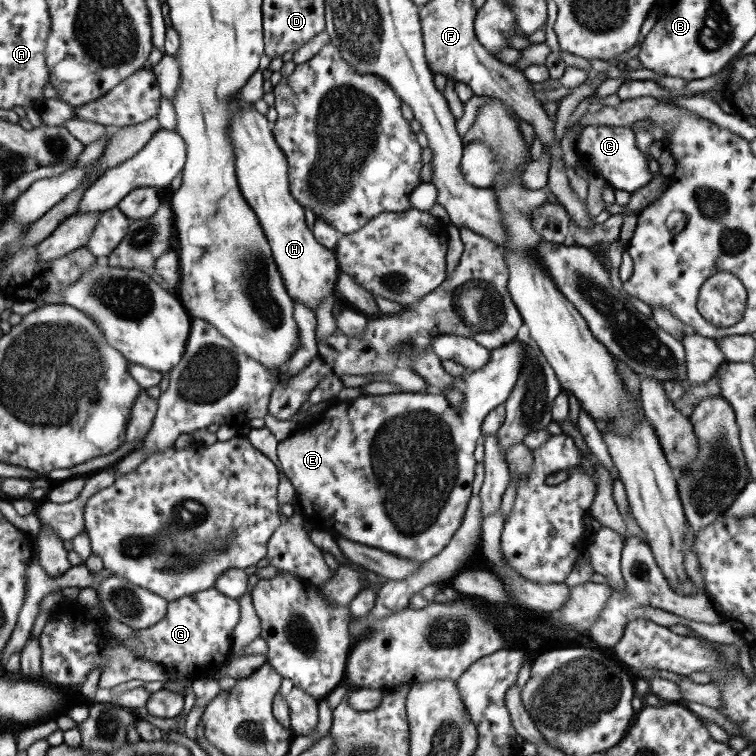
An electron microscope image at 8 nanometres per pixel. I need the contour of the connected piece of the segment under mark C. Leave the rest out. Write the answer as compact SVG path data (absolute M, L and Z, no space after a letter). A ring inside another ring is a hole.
M587 126L580 135L579 156L590 160L594 164L595 173L598 173L606 185L613 189L624 190L631 193L641 189L652 178L647 170L648 157L641 154L641 150L635 146L634 134L629 127L620 126Z

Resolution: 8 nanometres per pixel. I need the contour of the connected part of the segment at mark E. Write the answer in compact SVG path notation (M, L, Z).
M513 338L508 344L492 349L489 352L488 362L485 362L483 368L470 373L466 372L462 376L463 401L461 401L461 406L455 407L455 405L449 404L443 393L434 390L422 393L395 392L395 394L385 394L385 396L361 395L355 399L338 401L334 407L325 408L316 420L309 421L309 425L297 427L284 441L279 441L276 445L276 458L278 464L281 465L281 470L294 488L295 500L298 502L304 522L313 529L334 533L336 536L351 540L351 542L388 551L399 558L407 558L413 562L424 563L433 558L435 554L439 554L455 530L459 528L465 507L470 499L476 465L472 453L477 446L477 438L481 436L482 419L493 407L505 402L518 378L519 367L523 364L522 356L524 355L522 353L525 350L520 342Z

